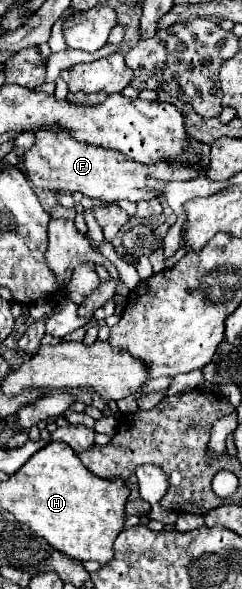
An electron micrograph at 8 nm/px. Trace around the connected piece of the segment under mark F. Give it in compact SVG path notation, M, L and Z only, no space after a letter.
M52 126L46 130L34 130L36 136L34 144L24 150L22 162L24 172L30 176L30 182L42 190L68 190L68 192L82 192L88 198L98 198L104 202L116 202L128 198L130 202L158 198L158 194L146 190L146 176L154 176L160 180L190 180L196 178L198 166L182 166L170 162L156 162L156 164L140 164L118 150L92 146L88 142L76 140L68 128Z

